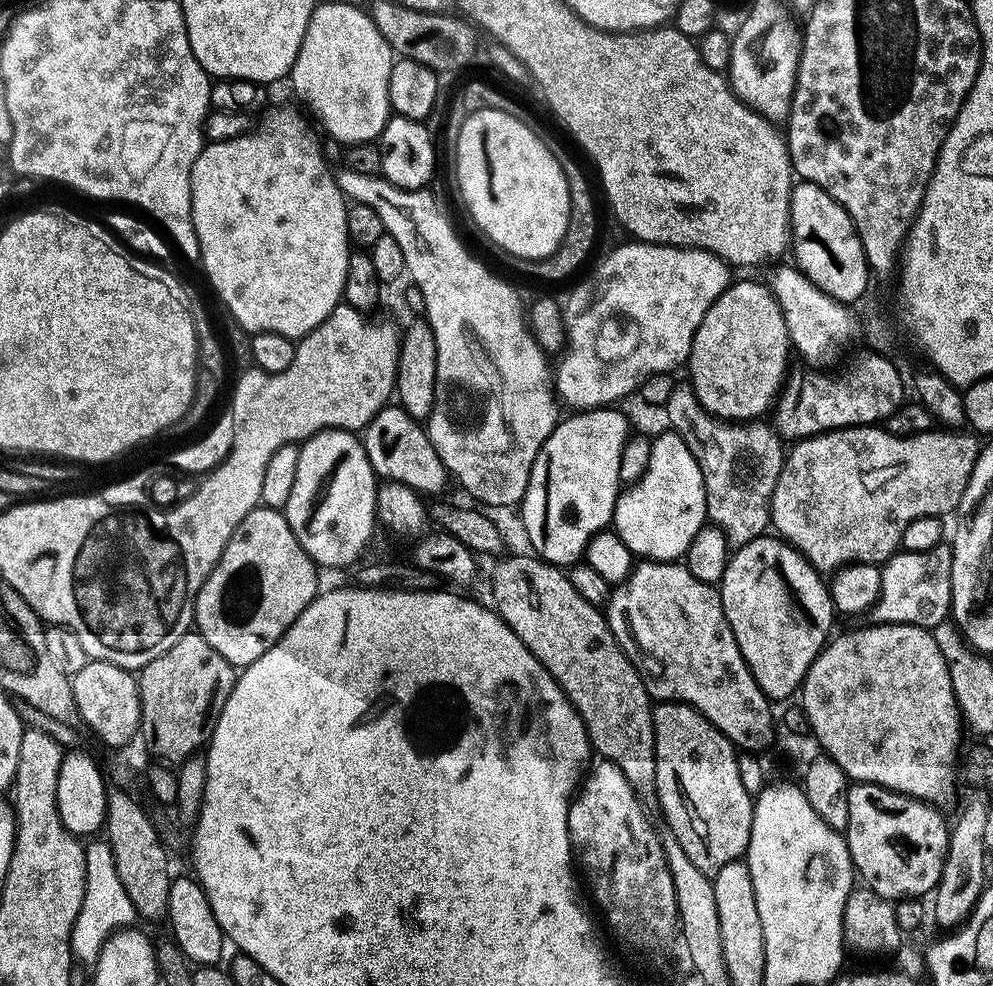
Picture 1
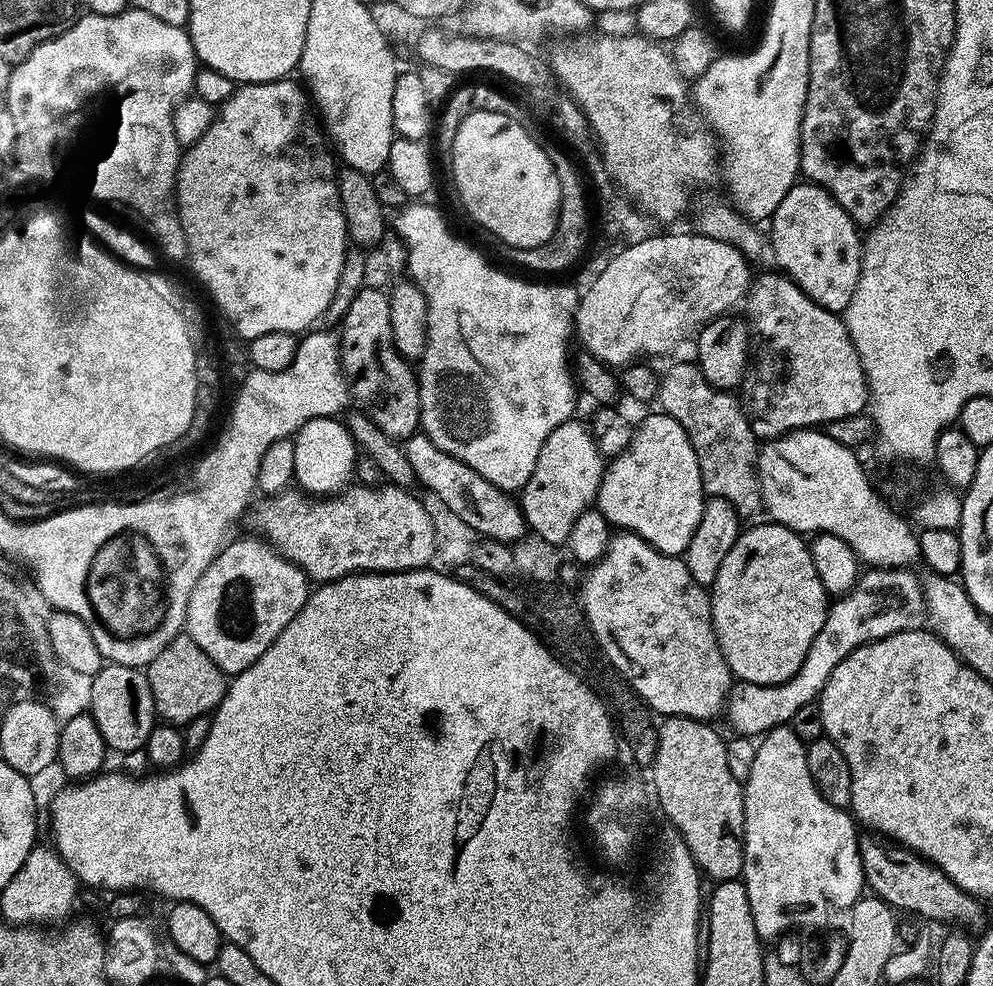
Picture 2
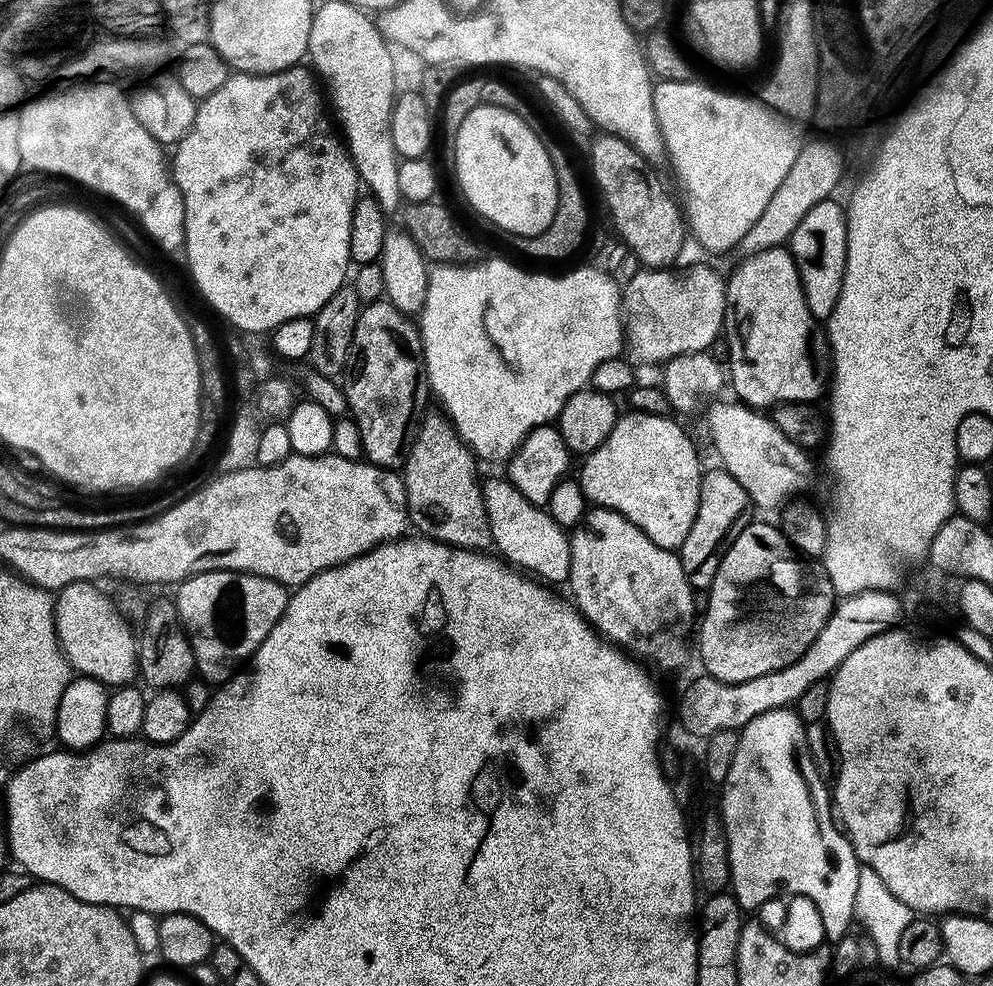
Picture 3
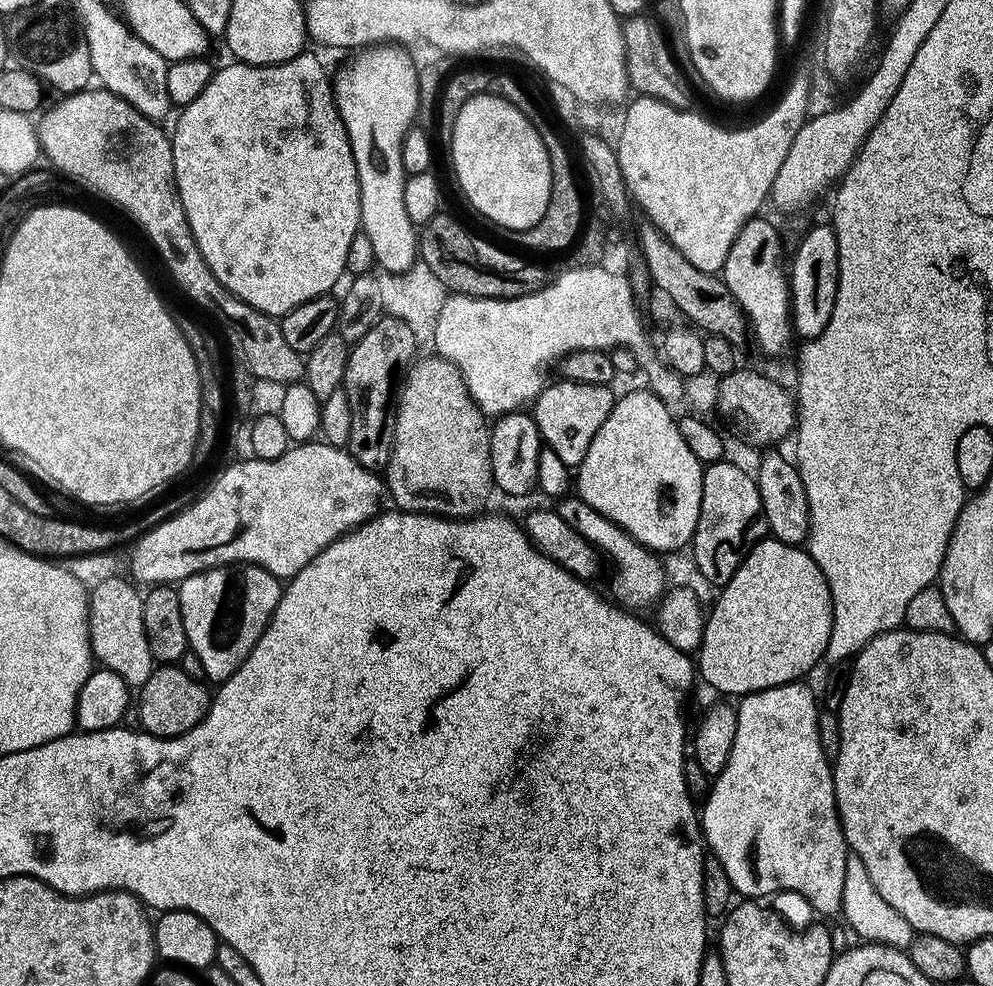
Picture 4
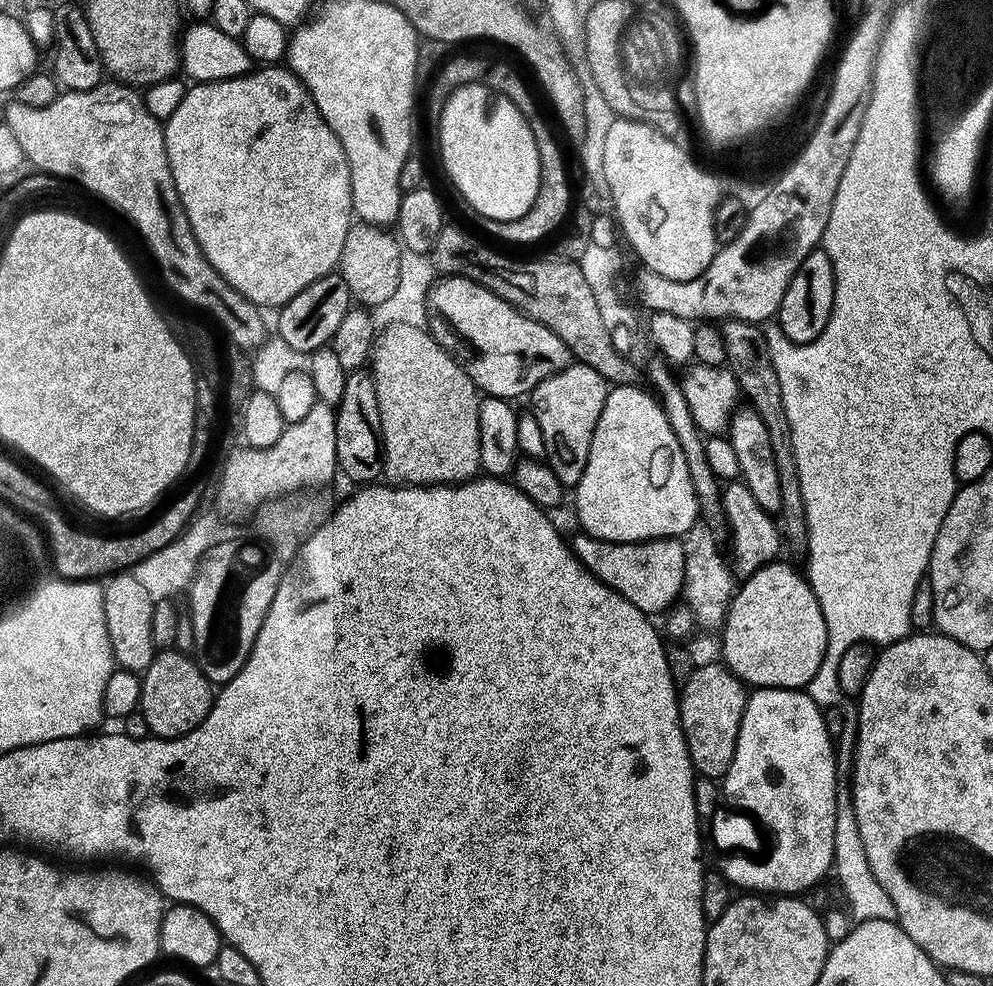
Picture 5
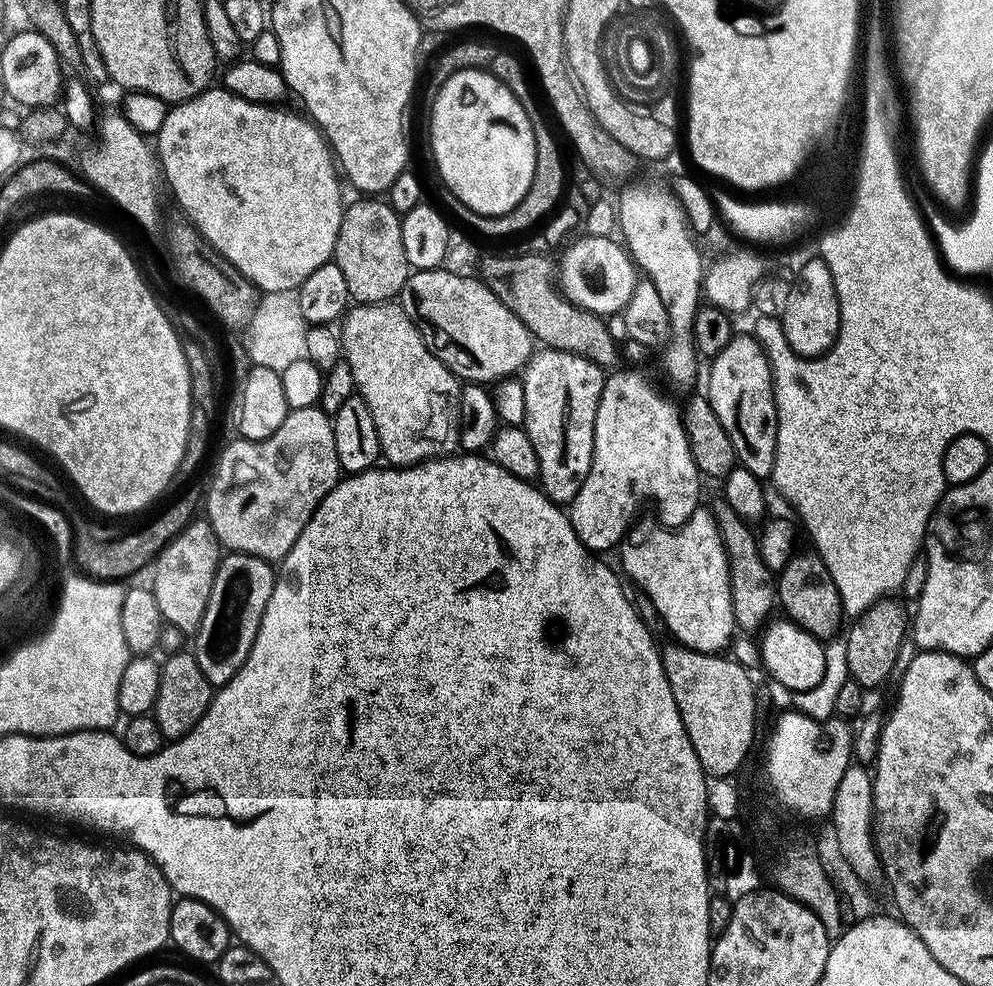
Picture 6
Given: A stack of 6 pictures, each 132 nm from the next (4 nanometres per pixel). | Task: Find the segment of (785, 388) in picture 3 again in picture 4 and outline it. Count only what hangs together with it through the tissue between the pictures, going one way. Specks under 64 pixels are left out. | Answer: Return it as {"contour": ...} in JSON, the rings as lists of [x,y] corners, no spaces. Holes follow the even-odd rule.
{"contour":[[[757,214],[752,217],[752,219],[748,220],[742,226],[742,230],[738,230],[738,234],[734,238],[734,246],[730,246],[730,254],[726,254],[726,262],[724,263],[722,269],[722,279],[724,280],[726,286],[729,288],[730,294],[733,295],[736,300],[738,306],[744,312],[744,316],[747,320],[747,325],[750,329],[751,339],[754,341],[756,339],[756,344],[761,348],[762,351],[765,352],[768,356],[776,356],[779,352],[784,352],[788,348],[788,343],[791,340],[794,340],[794,329],[792,327],[792,302],[790,299],[790,280],[786,275],[786,264],[780,261],[780,232],[775,228],[774,225],[771,224],[768,220],[763,220],[763,215]]]}

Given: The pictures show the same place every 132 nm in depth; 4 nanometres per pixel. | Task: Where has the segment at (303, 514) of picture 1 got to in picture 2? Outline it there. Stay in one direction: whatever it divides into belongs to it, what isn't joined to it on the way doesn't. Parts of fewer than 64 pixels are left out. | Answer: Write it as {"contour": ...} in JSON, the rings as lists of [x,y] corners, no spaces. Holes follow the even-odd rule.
{"contour":[[[319,416],[306,422],[294,437],[295,483],[309,494],[332,494],[353,479],[358,459],[356,443],[348,433],[347,423],[330,416]]]}

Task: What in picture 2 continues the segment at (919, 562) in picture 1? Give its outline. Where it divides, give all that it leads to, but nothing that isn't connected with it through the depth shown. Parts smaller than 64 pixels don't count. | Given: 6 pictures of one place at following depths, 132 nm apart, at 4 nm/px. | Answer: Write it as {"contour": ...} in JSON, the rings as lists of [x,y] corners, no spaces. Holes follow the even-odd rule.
{"contour":[[[867,569],[857,580],[857,584],[847,595],[835,599],[828,609],[826,622],[822,630],[815,635],[810,650],[803,660],[802,666],[786,682],[778,684],[756,684],[738,682],[730,688],[725,697],[724,719],[726,718],[735,735],[749,738],[761,737],[774,727],[783,727],[793,718],[799,707],[813,703],[823,690],[830,674],[839,662],[850,655],[854,649],[862,645],[888,637],[892,633],[917,631],[927,621],[924,590],[921,579],[911,573],[911,569]]]}

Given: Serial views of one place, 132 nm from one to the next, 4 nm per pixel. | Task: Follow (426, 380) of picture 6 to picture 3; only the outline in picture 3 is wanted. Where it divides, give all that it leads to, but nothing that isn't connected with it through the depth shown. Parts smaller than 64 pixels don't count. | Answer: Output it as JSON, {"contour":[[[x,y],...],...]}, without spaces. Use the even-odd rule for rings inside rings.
{"contour":[[[443,415],[423,417],[420,433],[404,459],[402,479],[408,499],[408,518],[421,537],[487,553],[493,547],[492,531],[484,505],[481,481],[476,481],[477,457],[460,439],[451,420]]]}

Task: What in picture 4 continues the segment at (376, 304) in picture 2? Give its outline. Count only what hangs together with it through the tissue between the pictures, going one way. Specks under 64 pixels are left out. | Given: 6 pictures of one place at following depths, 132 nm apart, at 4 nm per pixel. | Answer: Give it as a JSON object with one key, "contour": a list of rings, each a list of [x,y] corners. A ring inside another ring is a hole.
{"contour":[[[385,314],[360,341],[351,345],[342,385],[350,402],[350,442],[346,451],[371,472],[383,473],[392,457],[396,425],[394,393],[398,378],[403,377],[417,359],[416,349],[417,340],[407,323]]]}

